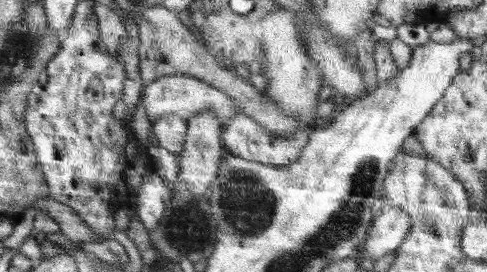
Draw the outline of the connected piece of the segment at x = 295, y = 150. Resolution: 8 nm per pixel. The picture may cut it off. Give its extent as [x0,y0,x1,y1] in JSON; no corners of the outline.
[222,113,310,167]

